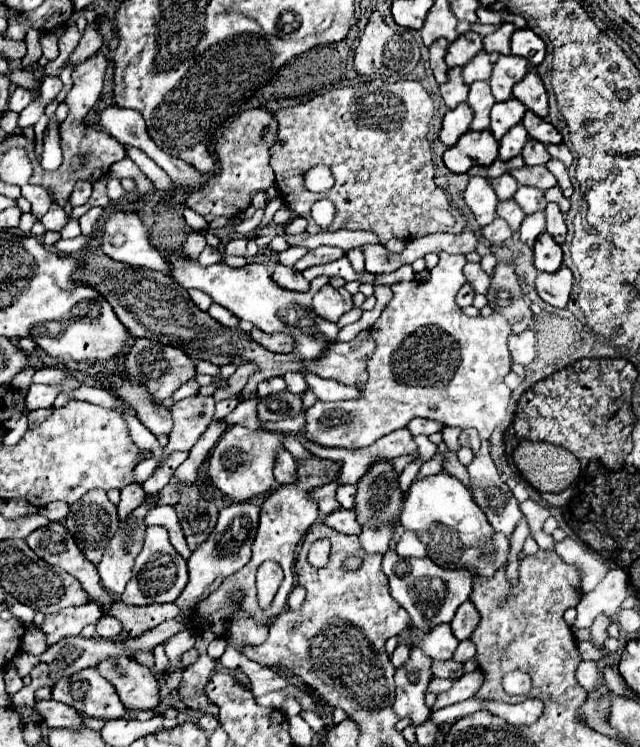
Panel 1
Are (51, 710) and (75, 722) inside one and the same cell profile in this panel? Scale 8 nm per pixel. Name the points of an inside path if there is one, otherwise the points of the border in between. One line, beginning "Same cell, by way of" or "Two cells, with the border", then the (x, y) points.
Same cell, by way of (61, 721)

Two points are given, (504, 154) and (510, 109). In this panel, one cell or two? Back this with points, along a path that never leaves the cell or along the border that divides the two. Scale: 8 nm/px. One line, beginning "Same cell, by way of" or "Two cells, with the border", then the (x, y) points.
Two cells, with the border (499, 141), (513, 126), (522, 123)

